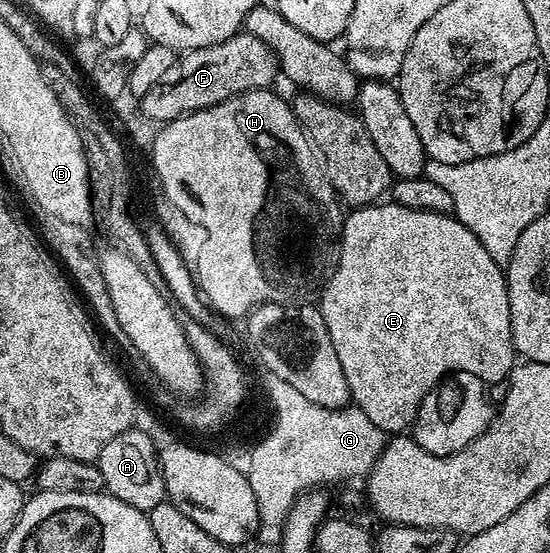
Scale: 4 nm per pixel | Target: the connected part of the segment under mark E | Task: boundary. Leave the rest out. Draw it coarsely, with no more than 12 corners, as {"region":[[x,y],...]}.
{"region":[[353,208],[320,310],[385,433],[516,366],[507,282],[454,218]]}

